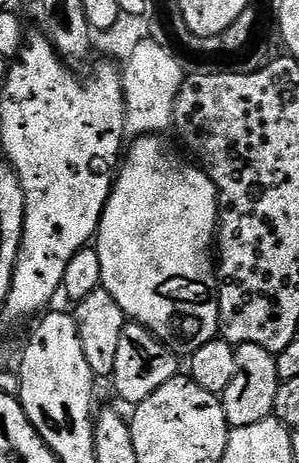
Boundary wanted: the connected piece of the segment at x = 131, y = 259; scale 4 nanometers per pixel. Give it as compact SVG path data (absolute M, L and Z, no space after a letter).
M143 136L135 138L129 143L128 153L121 163L114 179L114 188L110 192L110 199L106 201L106 210L98 225L96 235L96 249L100 256L100 276L102 277L101 289L108 291L112 300L120 304L122 311L126 313L131 322L139 322L144 328L148 328L169 350L179 356L189 356L196 353L204 344L208 344L213 338L219 337L218 333L218 283L220 281L216 273L216 235L218 232L218 189L212 184L205 170L193 161L185 162L178 154L166 150L165 137Z

